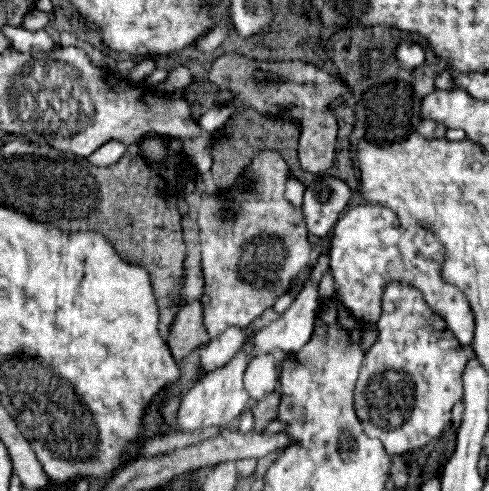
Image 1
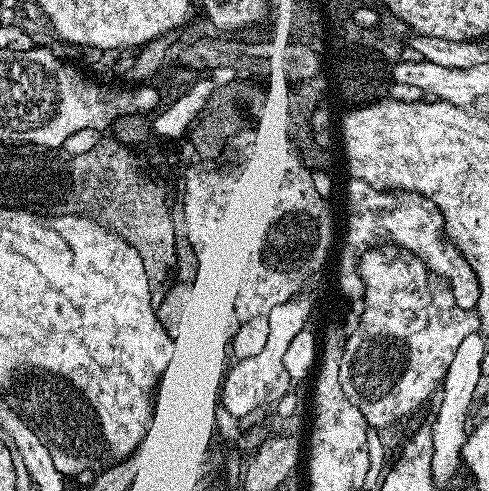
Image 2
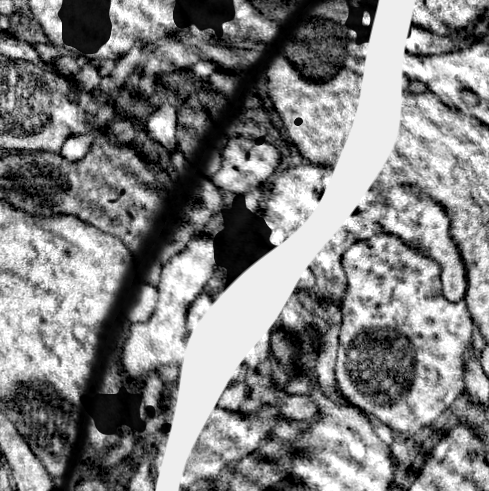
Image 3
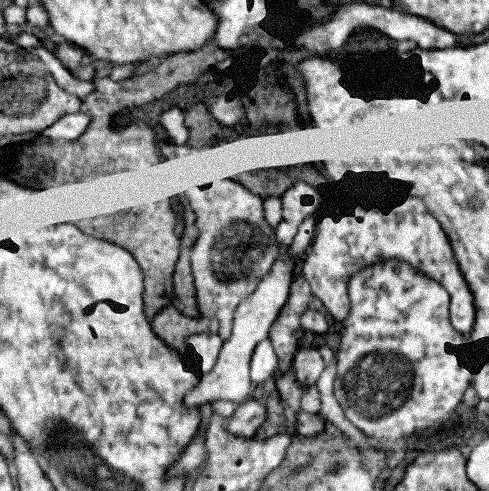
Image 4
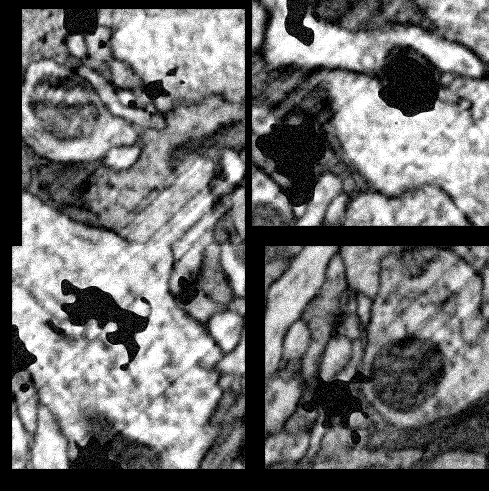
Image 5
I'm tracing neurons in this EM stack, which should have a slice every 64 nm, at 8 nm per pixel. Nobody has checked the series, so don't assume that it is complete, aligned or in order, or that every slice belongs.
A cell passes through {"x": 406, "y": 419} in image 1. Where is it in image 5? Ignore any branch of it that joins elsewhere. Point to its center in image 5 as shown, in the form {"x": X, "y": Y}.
{"x": 430, "y": 352}

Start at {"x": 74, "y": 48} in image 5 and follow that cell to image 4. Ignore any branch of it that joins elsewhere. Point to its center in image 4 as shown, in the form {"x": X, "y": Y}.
{"x": 15, "y": 15}

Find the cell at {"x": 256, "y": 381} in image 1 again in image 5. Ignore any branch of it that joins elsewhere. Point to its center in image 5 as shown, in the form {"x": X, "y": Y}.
{"x": 296, "y": 341}

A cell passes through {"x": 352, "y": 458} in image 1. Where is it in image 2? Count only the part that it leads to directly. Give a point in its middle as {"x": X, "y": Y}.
{"x": 326, "y": 460}

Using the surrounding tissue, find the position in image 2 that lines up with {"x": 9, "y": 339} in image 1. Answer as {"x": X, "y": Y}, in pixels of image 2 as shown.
{"x": 3, "y": 337}

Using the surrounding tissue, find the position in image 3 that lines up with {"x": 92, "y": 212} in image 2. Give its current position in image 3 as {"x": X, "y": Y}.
{"x": 89, "y": 218}

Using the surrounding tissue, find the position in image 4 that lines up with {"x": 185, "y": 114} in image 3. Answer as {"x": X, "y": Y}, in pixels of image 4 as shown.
{"x": 193, "y": 108}

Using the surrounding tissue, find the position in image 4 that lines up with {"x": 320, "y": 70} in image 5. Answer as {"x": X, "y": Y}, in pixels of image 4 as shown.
{"x": 280, "y": 58}

